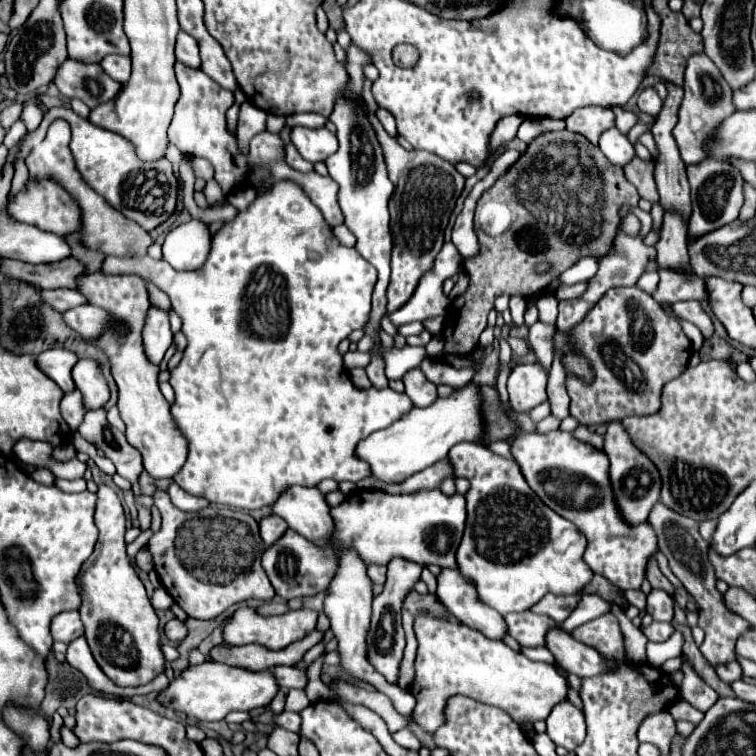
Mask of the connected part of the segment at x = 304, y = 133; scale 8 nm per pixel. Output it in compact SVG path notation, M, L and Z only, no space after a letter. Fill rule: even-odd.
M296 126L296 128L292 128L290 138L292 138L294 146L298 148L298 152L304 156L304 160L308 160L308 162L326 160L330 154L334 154L338 150L336 134L332 134L326 128Z

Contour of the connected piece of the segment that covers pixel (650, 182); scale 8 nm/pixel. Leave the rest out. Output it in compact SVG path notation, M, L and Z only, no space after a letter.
M638 156L632 158L626 166L624 166L624 174L626 178L636 186L640 198L644 200L658 200L658 192L656 192L656 184L654 184L654 178L652 178L652 168L654 168L654 162L644 162L640 160Z

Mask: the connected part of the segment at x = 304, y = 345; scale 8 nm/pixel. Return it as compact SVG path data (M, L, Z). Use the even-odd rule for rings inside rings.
M277 182L268 190L268 194L258 196L246 212L240 212L232 222L226 222L212 236L212 252L200 270L192 270L192 272L172 270L172 266L168 266L168 262L152 260L150 256L142 256L142 258L106 256L106 260L102 264L102 272L104 274L138 274L144 280L154 282L160 290L164 290L170 296L172 308L182 320L182 332L188 340L188 346L184 350L180 364L170 372L170 384L176 392L176 402L170 406L170 414L176 422L176 428L188 440L188 460L182 466L182 470L174 476L174 482L180 488L184 488L186 492L190 492L194 496L202 496L212 504L224 504L230 508L240 508L240 510L256 510L256 508L270 506L272 502L276 502L278 494L284 492L292 484L316 486L324 478L334 478L336 482L342 482L342 480L358 482L358 480L370 476L370 468L366 462L354 458L356 444L362 438L366 438L368 434L372 434L380 428L388 428L398 418L408 414L410 408L414 406L406 394L398 394L392 388L374 388L372 386L368 390L358 390L352 386L348 372L342 366L342 356L338 354L338 344L350 332L363 329L364 324L368 322L370 296L372 296L372 290L376 284L376 268L372 268L354 248L346 248L334 238L332 228L324 222L320 210L306 198L306 194L300 186L293 182ZM268 278L272 278L274 284L264 286L268 282Z

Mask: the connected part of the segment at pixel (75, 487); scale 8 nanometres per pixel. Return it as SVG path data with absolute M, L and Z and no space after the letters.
M56 480L54 486L64 492L82 492L86 488L84 480Z

